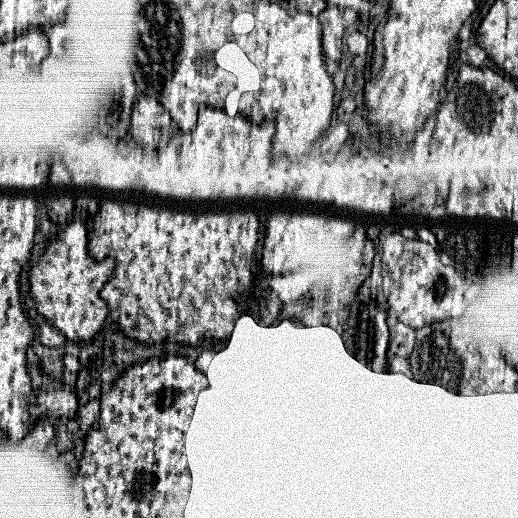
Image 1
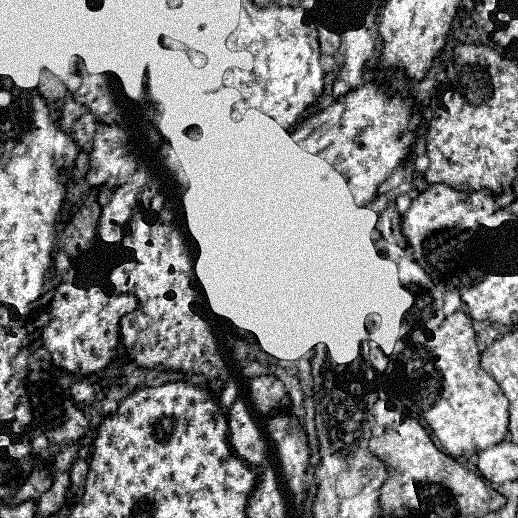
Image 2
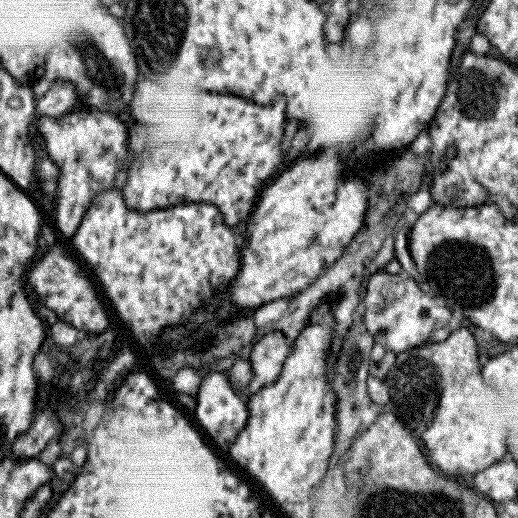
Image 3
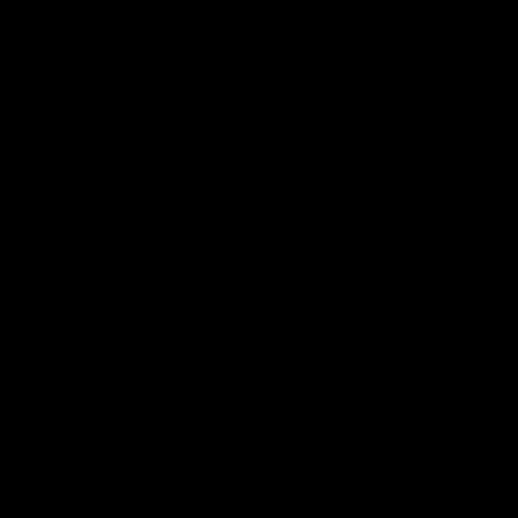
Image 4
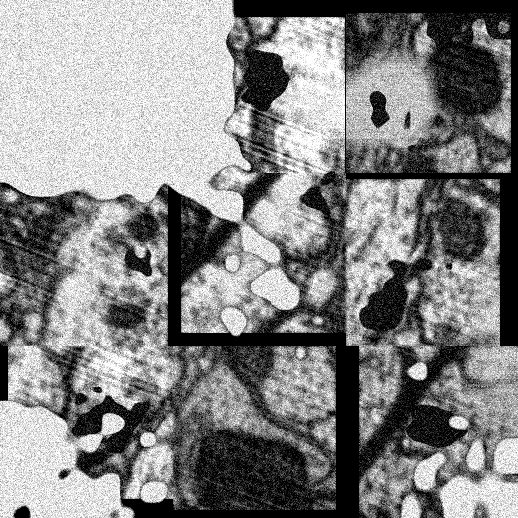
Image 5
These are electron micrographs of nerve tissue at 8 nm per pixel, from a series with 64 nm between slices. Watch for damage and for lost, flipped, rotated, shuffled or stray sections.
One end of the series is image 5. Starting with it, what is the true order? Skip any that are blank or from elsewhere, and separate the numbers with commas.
5, 3, 1, 2

